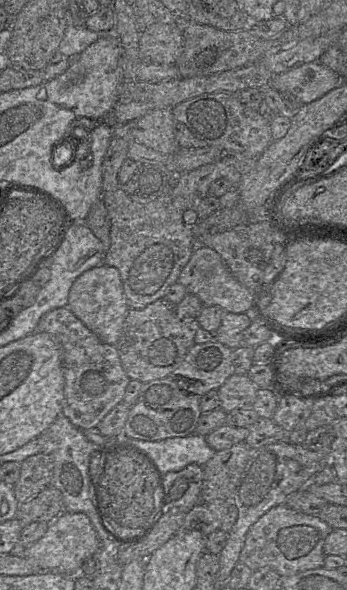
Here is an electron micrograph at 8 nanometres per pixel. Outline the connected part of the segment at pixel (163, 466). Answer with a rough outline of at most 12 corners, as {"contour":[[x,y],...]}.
{"contour":[[82,430],[96,446],[123,444],[142,452],[161,476],[215,455],[204,436],[158,441],[107,438]]}

